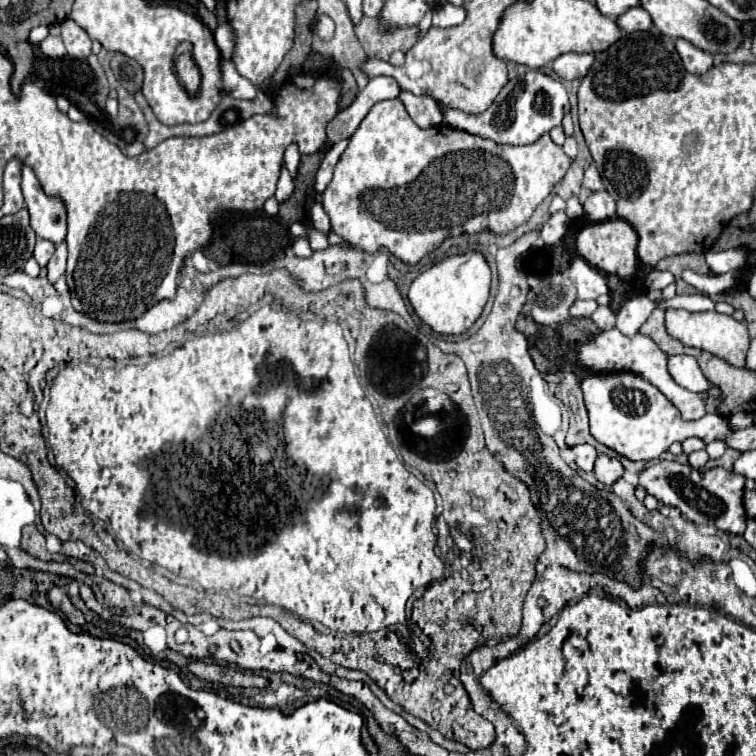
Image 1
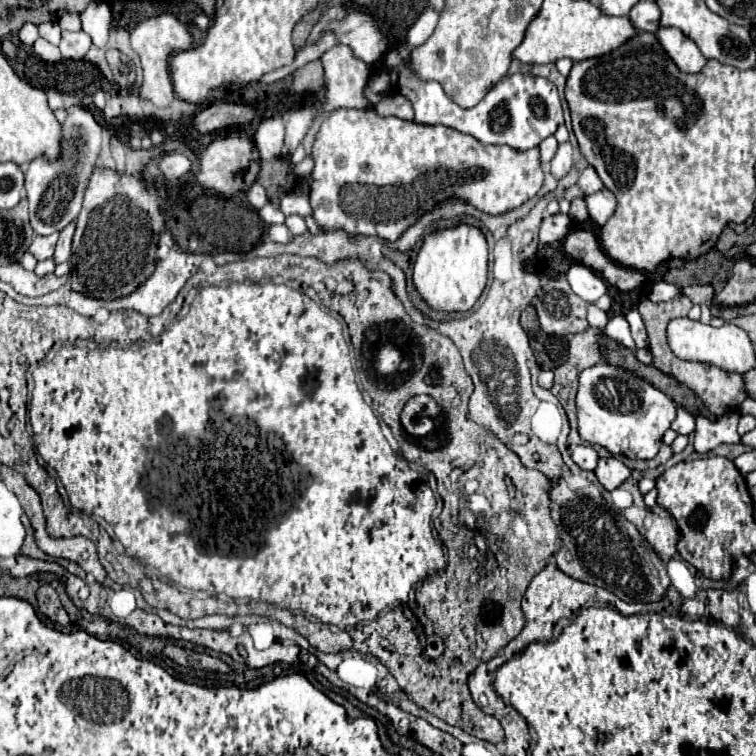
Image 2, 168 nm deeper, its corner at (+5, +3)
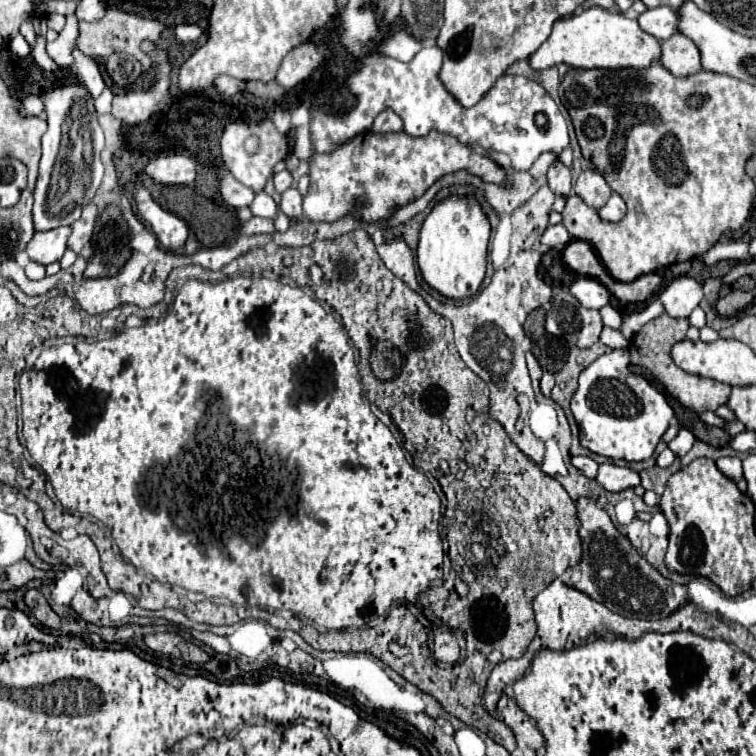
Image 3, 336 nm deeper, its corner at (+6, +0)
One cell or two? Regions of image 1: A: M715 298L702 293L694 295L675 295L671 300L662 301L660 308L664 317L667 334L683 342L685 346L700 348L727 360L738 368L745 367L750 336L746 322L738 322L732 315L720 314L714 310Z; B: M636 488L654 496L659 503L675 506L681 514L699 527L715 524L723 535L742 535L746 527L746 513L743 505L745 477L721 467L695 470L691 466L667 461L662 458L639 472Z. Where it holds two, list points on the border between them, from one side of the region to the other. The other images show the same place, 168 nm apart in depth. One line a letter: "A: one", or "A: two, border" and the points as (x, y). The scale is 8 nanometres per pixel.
A: two, border (662, 310), (667, 307), (682, 307), (690, 311), (713, 310)
B: one

